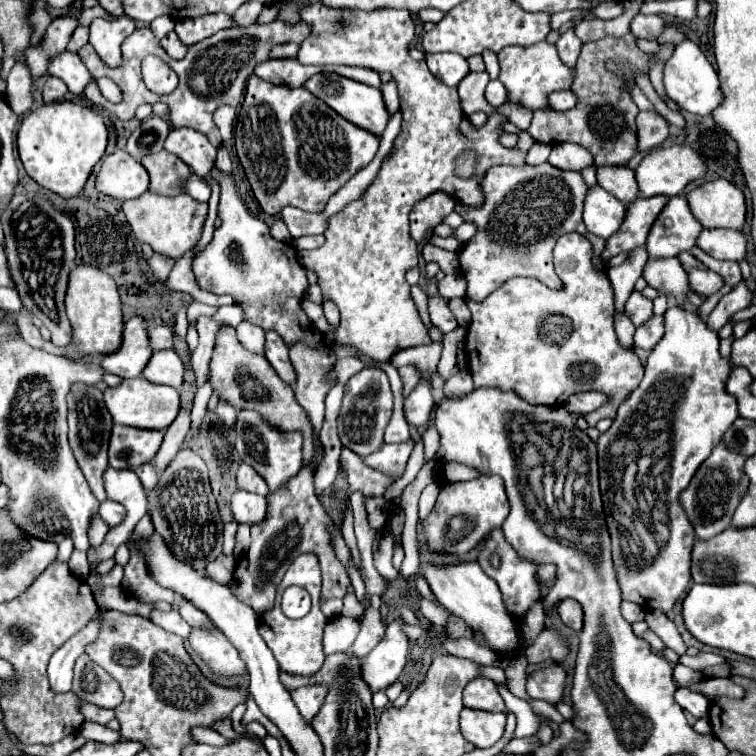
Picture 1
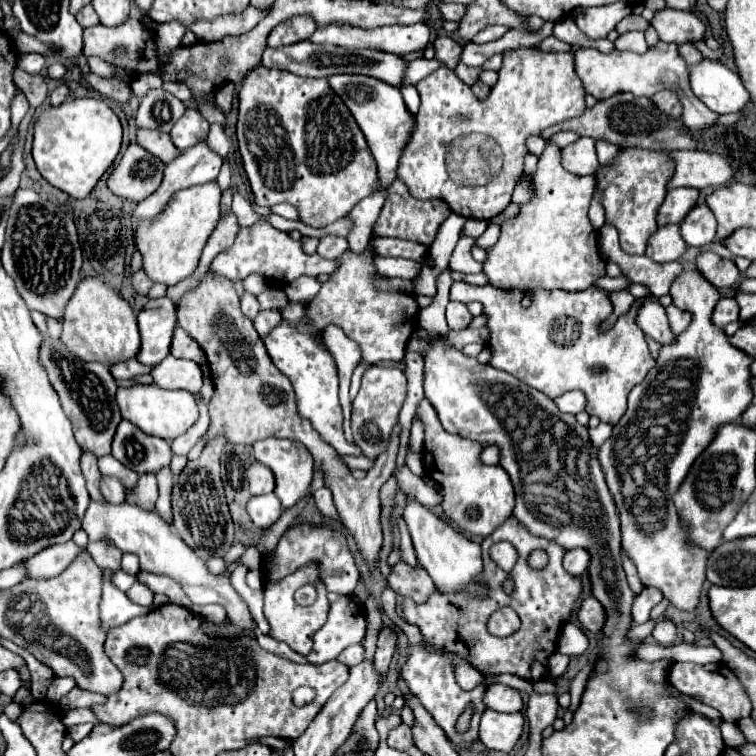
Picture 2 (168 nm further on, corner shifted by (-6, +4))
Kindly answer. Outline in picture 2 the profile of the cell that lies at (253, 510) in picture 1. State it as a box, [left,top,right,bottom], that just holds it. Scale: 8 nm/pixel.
[248,493,282,529]

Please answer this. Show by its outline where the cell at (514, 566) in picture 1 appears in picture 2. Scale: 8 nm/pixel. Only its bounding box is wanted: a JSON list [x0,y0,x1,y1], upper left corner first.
[402,517,582,749]

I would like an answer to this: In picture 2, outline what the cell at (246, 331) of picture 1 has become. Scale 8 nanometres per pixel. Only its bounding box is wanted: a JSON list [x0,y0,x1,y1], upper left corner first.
[240,291,260,319]

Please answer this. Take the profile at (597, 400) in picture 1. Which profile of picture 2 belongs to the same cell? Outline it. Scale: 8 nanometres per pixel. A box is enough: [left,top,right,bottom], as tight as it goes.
[554,391,586,415]

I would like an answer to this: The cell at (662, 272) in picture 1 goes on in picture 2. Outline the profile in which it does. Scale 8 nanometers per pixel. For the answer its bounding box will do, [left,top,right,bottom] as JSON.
[646,225,686,263]

